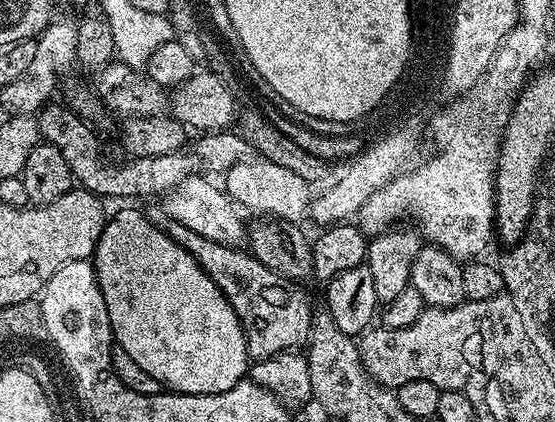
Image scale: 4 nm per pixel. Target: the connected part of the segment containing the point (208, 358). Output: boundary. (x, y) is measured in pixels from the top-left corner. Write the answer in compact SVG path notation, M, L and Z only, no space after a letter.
M128 207L125 211L120 211L116 216L109 218L104 225L104 231L100 234L100 240L96 246L94 256L94 266L96 268L96 280L102 289L102 297L106 301L106 309L110 317L110 325L115 342L134 360L134 365L146 369L150 377L154 377L169 392L179 393L181 395L209 395L210 393L226 393L234 389L247 376L250 366L248 350L246 349L246 337L240 324L240 319L234 313L232 303L218 289L218 285L213 279L200 268L196 258L185 248L178 246L171 237L168 236L167 230L155 227L150 220L144 219L144 215L134 208Z

